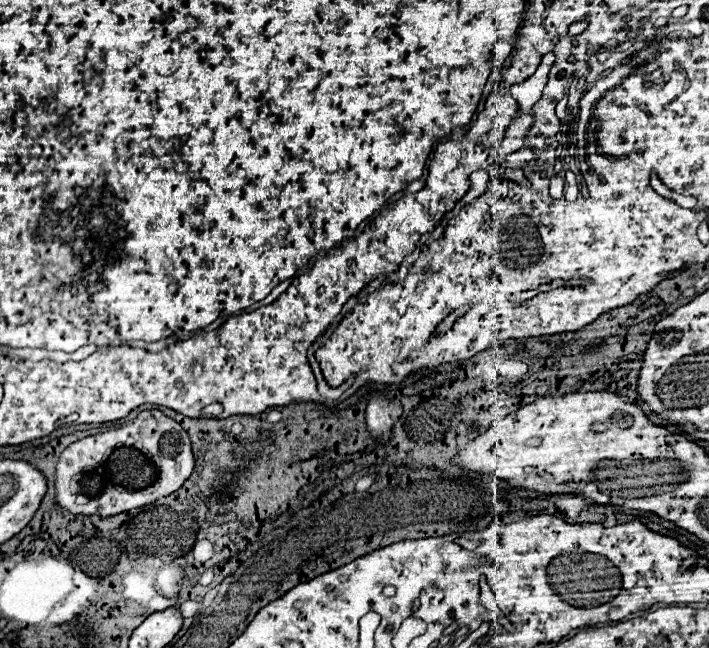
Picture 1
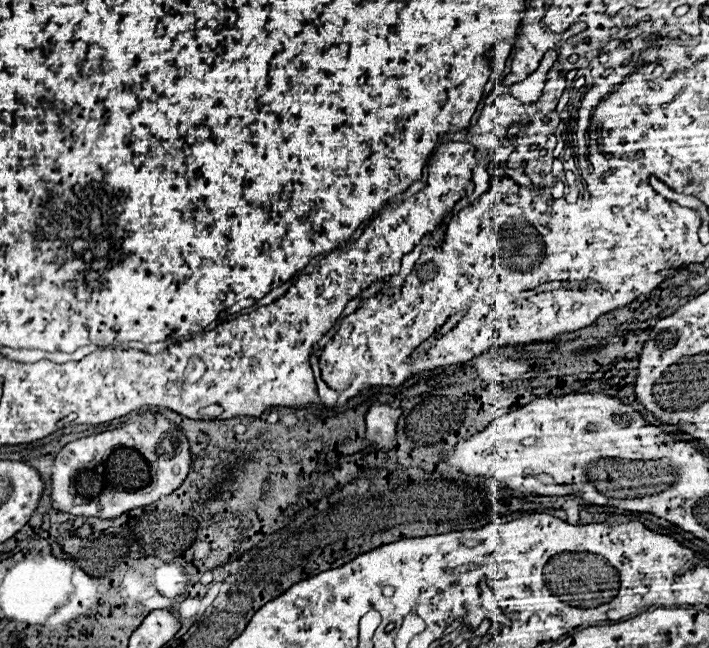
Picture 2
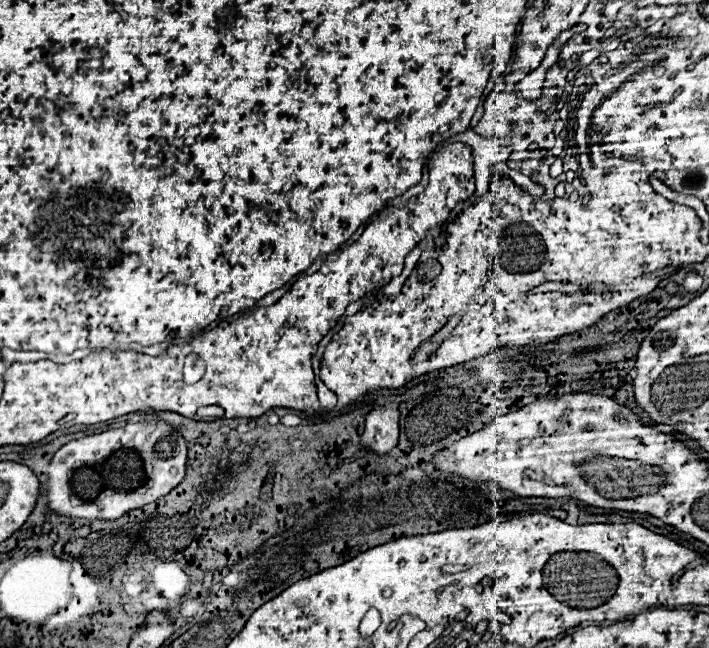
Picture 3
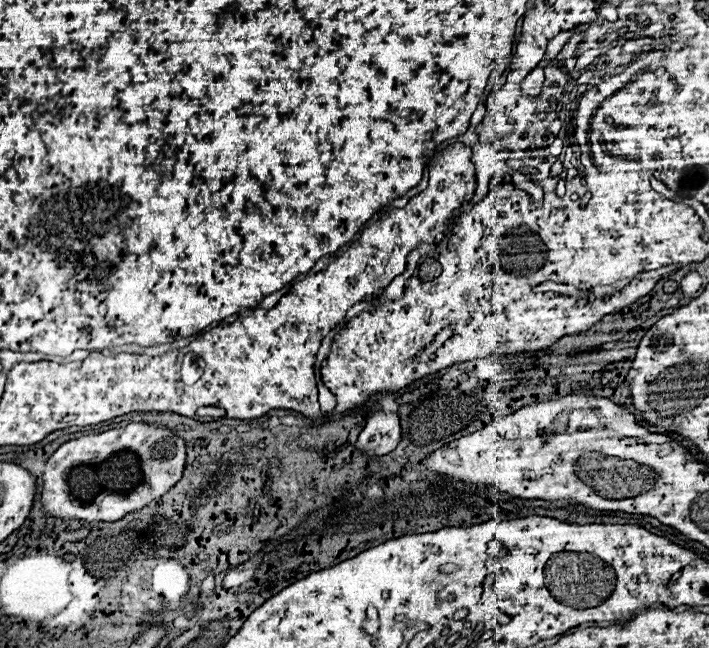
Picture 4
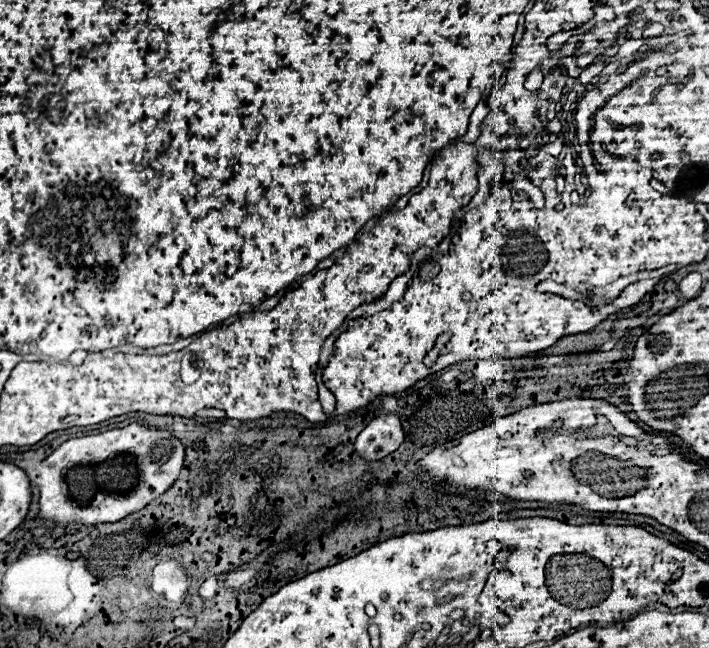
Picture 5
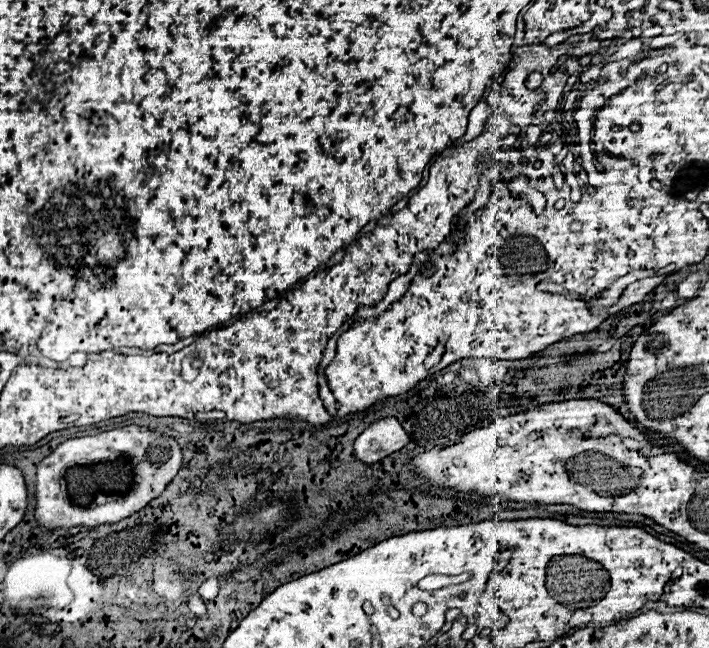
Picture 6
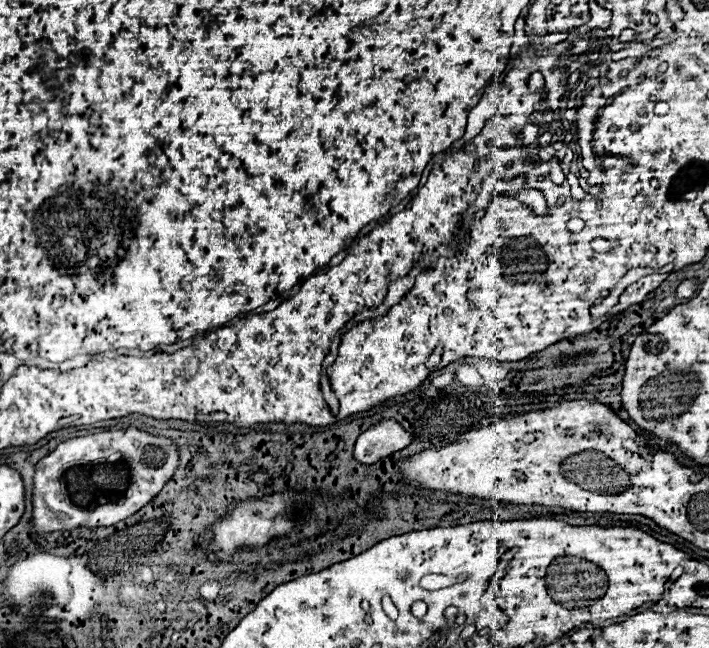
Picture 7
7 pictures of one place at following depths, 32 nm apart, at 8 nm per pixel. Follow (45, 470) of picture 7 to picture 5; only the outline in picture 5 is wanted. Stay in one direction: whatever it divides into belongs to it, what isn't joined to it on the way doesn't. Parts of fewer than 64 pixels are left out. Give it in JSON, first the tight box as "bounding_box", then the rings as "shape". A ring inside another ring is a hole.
{"bounding_box":[36,424,184,526],"shape":[[[130,424],[126,428],[116,428],[102,434],[66,440],[42,462],[40,474],[36,478],[36,486],[40,492],[38,518],[52,524],[78,522],[84,526],[118,522],[128,514],[142,510],[158,496],[162,496],[170,488],[170,484],[178,478],[182,464],[184,464],[184,446],[180,444],[178,438],[174,438],[168,432],[150,430],[140,424]]]}

